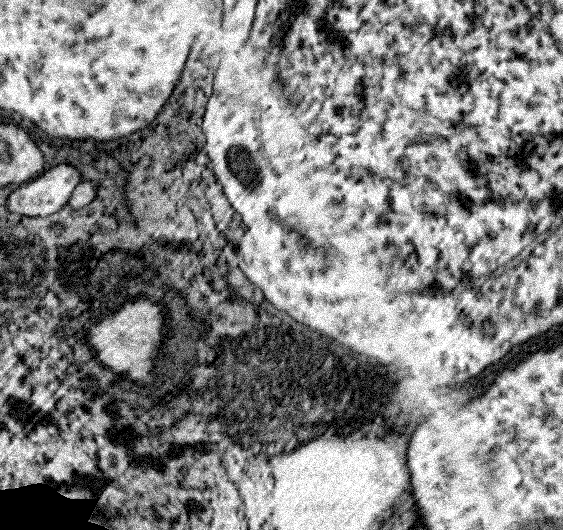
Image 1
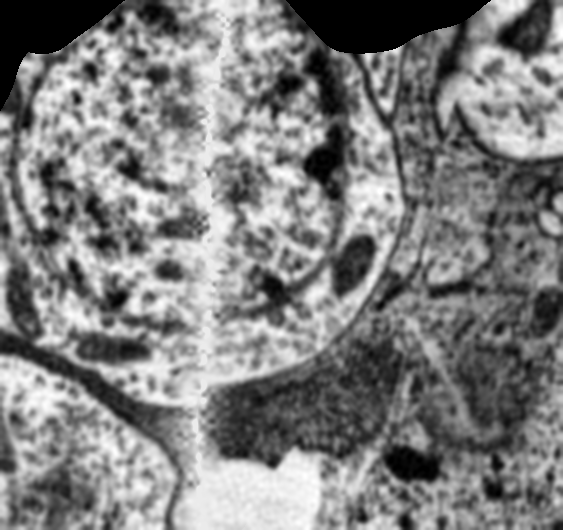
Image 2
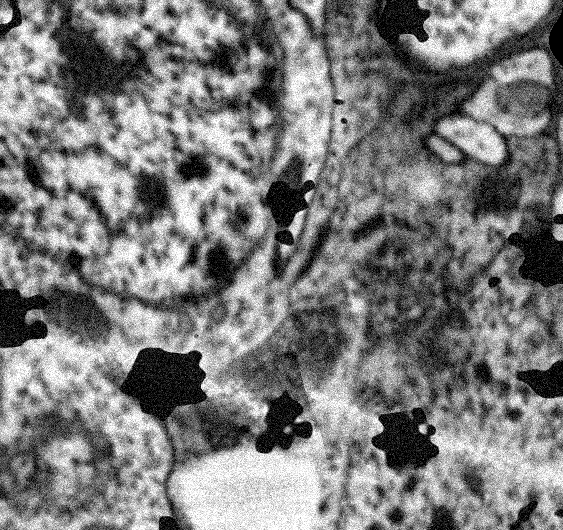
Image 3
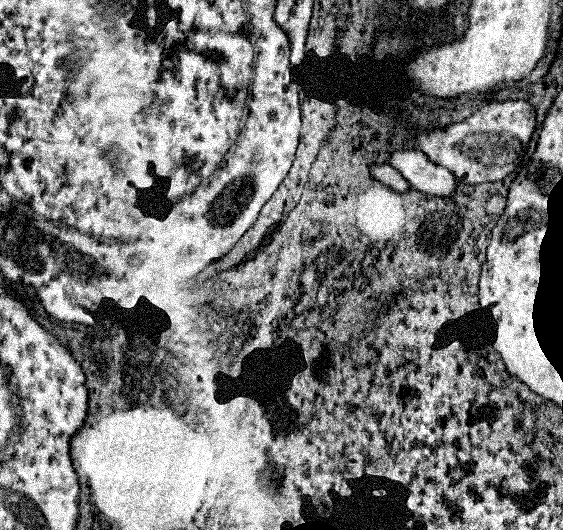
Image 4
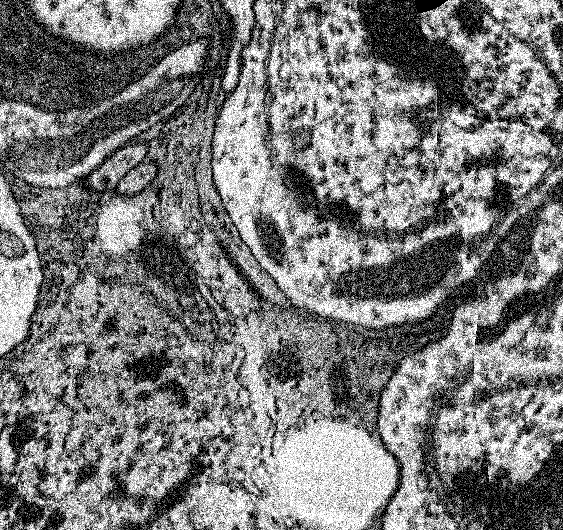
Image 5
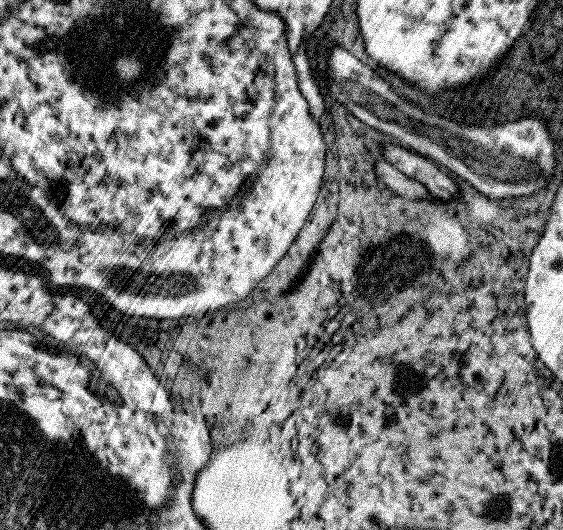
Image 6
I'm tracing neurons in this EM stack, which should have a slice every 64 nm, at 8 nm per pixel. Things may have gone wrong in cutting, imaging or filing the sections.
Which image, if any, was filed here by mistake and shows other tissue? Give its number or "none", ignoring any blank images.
none

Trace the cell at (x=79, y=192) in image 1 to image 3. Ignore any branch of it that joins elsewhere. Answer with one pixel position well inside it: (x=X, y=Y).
(x=442, y=149)

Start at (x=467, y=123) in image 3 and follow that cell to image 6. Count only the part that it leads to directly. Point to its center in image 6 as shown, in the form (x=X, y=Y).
(x=414, y=166)

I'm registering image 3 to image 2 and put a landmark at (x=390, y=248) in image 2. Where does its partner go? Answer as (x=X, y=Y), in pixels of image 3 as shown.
(x=324, y=155)

